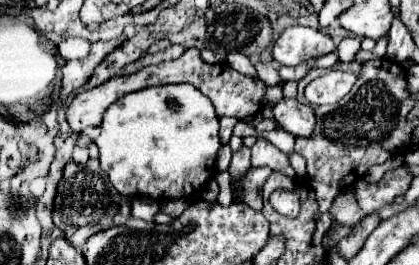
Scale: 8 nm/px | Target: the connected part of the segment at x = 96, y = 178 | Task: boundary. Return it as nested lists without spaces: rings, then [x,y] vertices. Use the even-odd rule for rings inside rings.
[[[89,158],[85,164],[67,162],[53,204],[53,224],[75,248],[79,248],[89,240],[89,236],[111,226],[113,216],[119,212],[119,202],[121,196],[111,186],[107,174],[103,174],[97,160]]]

